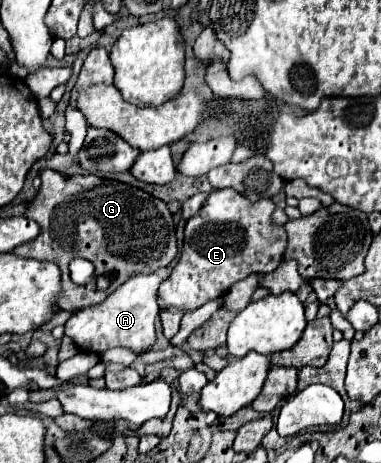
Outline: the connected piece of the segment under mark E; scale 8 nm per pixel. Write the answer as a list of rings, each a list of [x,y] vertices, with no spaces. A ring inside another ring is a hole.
[[[225,188],[213,190],[207,196],[205,206],[201,206],[201,210],[187,220],[181,258],[159,288],[159,294],[167,304],[181,308],[175,314],[159,314],[163,334],[167,338],[177,334],[183,312],[195,310],[213,298],[225,296],[235,282],[247,278],[249,274],[267,274],[279,266],[287,248],[287,232],[283,226],[273,224],[273,210],[275,204],[271,198],[249,202],[245,196],[237,194],[237,190]]]

